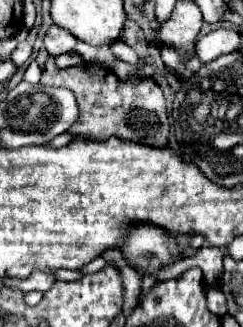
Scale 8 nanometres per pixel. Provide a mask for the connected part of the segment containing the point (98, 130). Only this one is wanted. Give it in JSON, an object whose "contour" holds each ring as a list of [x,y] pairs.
{"contour":[[[50,57],[40,83],[46,87],[66,87],[74,93],[78,101],[78,119],[68,129],[74,137],[82,137],[86,141],[106,141],[108,137],[116,135],[122,141],[142,143],[154,149],[168,149],[170,123],[164,93],[152,77],[122,81],[114,71],[86,61],[68,69],[58,69],[54,65],[54,57]]]}

